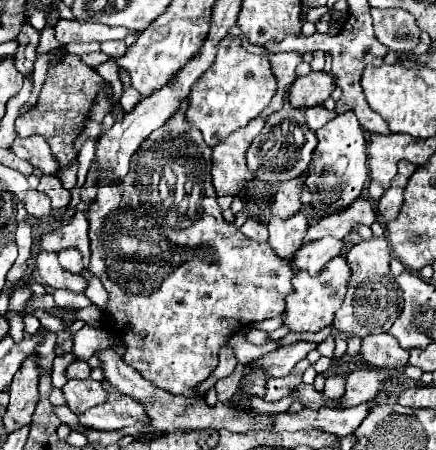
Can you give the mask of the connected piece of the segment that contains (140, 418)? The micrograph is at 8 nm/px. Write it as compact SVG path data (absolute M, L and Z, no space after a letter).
M106 379L102 383L108 392L108 400L78 416L82 426L92 430L118 430L124 426L134 426L136 422L150 422L142 402L120 394Z

